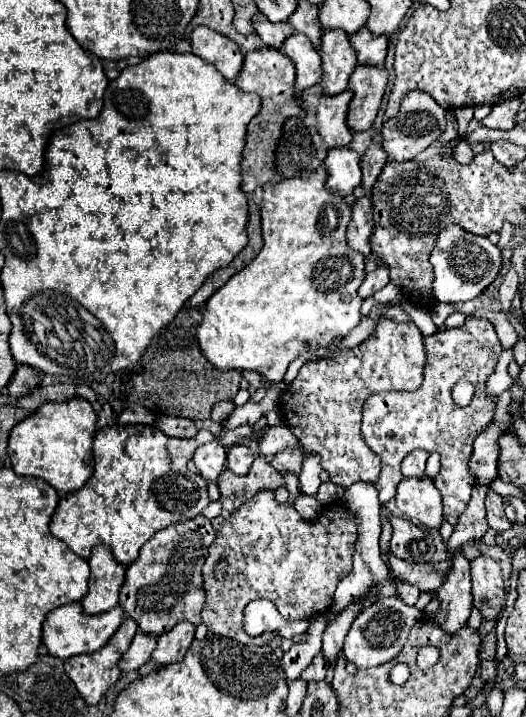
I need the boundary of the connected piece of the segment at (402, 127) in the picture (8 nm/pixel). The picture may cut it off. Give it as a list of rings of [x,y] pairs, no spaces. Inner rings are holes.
[[[409,91],[409,95],[405,95],[401,103],[399,115],[383,123],[381,129],[383,149],[395,161],[409,161],[423,149],[427,149],[443,131],[445,131],[445,109],[439,107],[435,99],[429,97],[425,91]]]

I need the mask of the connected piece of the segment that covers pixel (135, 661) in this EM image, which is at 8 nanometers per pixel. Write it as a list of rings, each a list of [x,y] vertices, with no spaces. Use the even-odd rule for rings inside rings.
[[[137,631],[135,633],[135,639],[133,643],[129,645],[129,649],[121,655],[119,659],[119,669],[121,671],[133,671],[133,669],[139,669],[141,665],[145,665],[149,659],[151,659],[151,653],[155,649],[155,637],[151,635],[145,635],[143,631]]]

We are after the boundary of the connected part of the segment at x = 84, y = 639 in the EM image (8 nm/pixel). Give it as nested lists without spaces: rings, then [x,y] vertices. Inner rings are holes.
[[[75,601],[69,605],[57,607],[47,615],[43,623],[43,645],[47,647],[49,655],[59,657],[59,659],[67,659],[67,657],[81,655],[81,653],[93,653],[111,639],[111,635],[117,631],[121,621],[123,621],[121,607],[115,607],[101,615],[85,615],[81,611],[81,603]]]

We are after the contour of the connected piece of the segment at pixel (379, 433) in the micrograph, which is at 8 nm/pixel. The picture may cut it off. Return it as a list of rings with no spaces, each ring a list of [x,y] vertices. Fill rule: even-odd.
[[[467,315],[461,327],[437,331],[425,337],[425,377],[417,391],[379,391],[369,395],[363,407],[361,433],[365,443],[381,457],[381,473],[375,481],[381,503],[395,497],[395,489],[401,481],[401,459],[409,451],[423,447],[441,455],[441,471],[435,477],[435,487],[443,495],[445,517],[459,517],[467,509],[475,483],[467,469],[467,459],[473,451],[473,439],[493,419],[495,397],[489,399],[483,389],[501,351],[493,323],[489,319]],[[459,379],[467,379],[475,387],[471,403],[461,409],[457,409],[457,403],[451,397],[451,389]]]

